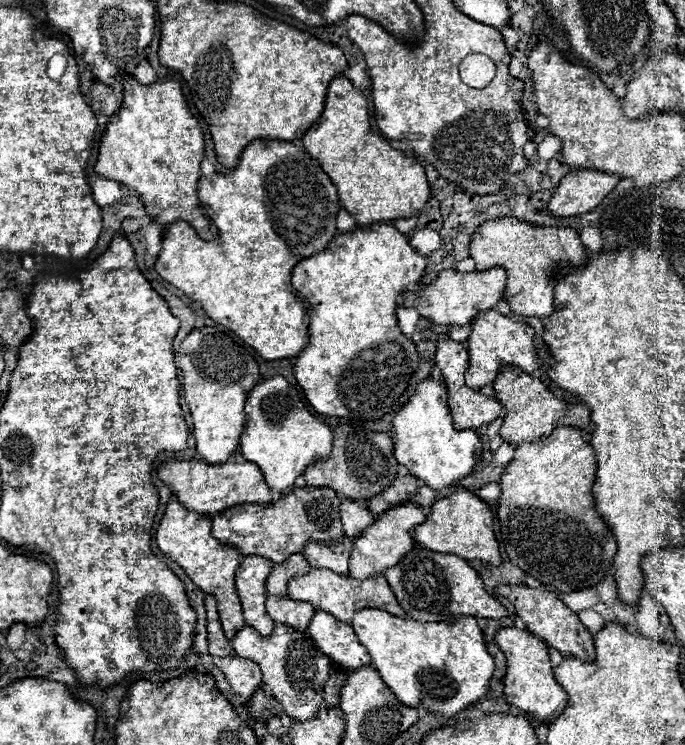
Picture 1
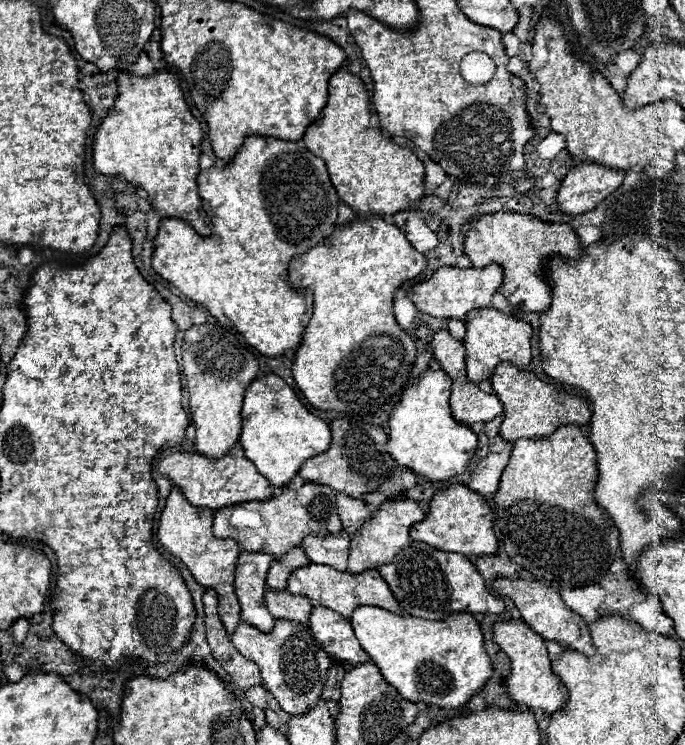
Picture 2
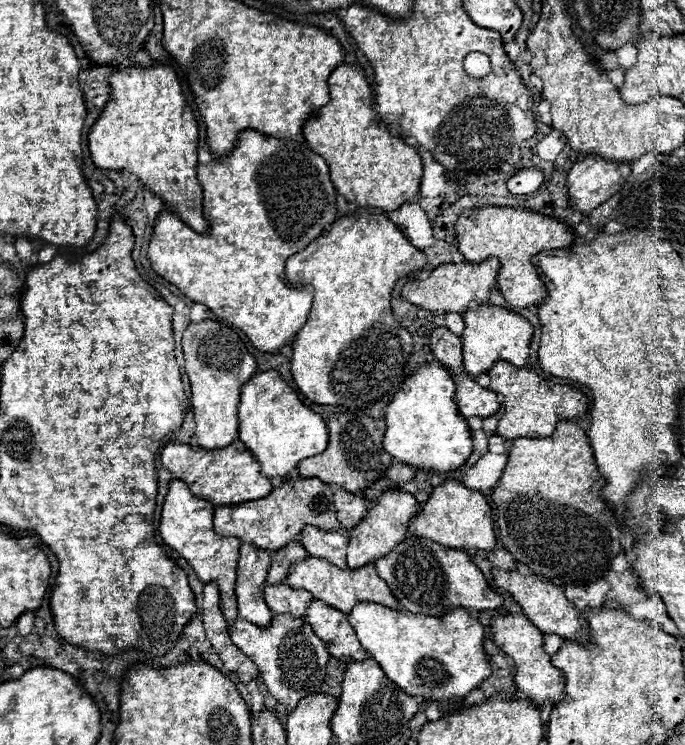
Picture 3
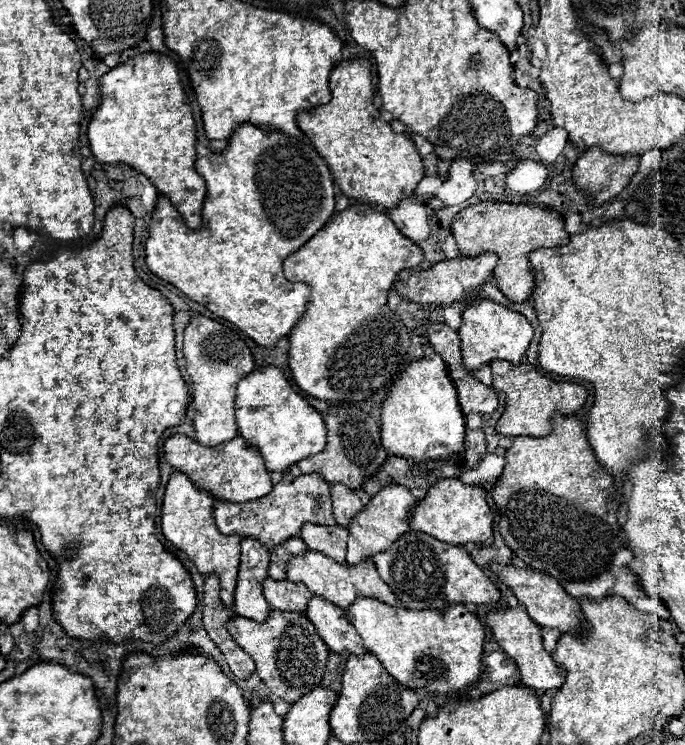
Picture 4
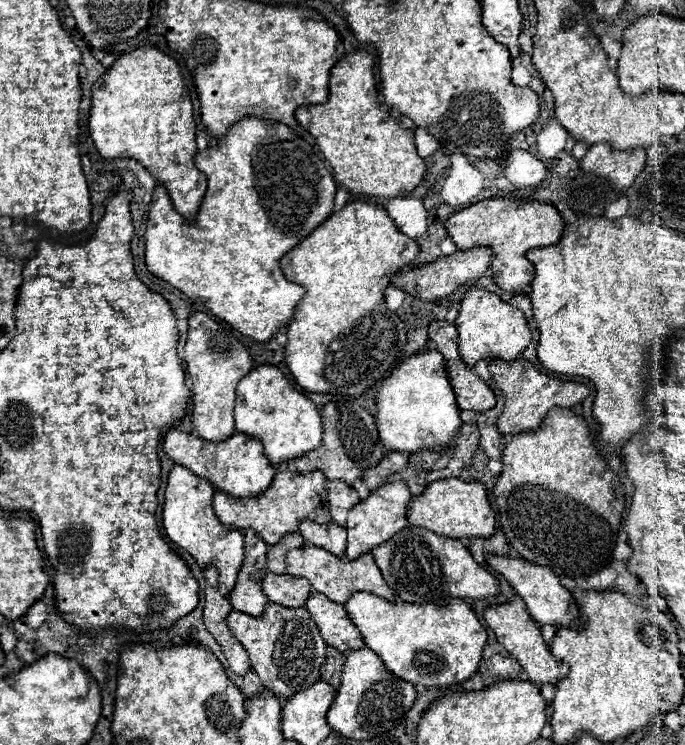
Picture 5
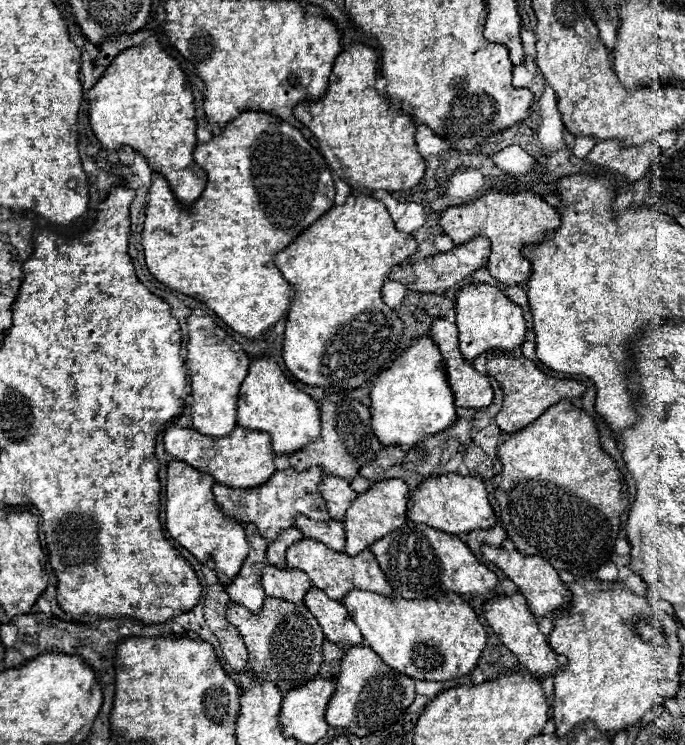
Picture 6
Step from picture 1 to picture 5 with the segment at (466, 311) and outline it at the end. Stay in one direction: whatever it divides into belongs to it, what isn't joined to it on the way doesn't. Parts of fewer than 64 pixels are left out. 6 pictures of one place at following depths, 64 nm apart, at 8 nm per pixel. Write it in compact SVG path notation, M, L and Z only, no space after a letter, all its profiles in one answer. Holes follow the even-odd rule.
M474 246L470 250L456 250L450 256L440 256L432 262L422 264L422 266L394 274L392 284L404 288L408 294L412 294L416 298L440 300L440 298L450 296L460 286L472 286L488 270L490 262L492 262L492 250L488 246Z

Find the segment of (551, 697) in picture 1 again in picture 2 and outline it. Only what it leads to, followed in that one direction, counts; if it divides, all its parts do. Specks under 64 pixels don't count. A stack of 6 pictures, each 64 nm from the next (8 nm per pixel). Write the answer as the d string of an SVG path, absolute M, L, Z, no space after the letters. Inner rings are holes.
M504 620L494 624L494 642L510 656L512 672L508 678L508 692L512 700L530 710L544 710L548 714L562 708L568 700L566 686L554 674L550 666L550 658L544 646L544 638L540 638L524 620Z

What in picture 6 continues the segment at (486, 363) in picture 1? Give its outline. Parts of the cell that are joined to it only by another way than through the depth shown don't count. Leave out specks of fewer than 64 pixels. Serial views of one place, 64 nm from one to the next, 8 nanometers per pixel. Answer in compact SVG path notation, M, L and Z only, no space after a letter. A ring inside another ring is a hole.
M470 282L456 294L456 326L460 334L460 352L466 360L474 360L480 352L512 352L522 346L526 336L526 320L522 308L514 304L502 290L484 282Z

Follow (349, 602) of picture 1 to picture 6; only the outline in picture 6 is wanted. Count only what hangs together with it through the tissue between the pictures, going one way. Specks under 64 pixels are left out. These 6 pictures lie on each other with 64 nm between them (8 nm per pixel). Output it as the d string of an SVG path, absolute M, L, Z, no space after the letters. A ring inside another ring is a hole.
M304 538L296 546L292 546L292 550L288 550L286 564L290 568L298 568L298 570L306 572L312 580L312 586L324 590L334 600L342 600L350 590L356 590L356 588L378 592L382 596L392 596L392 586L386 580L386 576L382 574L378 562L370 550L364 550L356 556L348 556L344 552L336 552L336 550L324 546L322 542L316 542L312 538Z

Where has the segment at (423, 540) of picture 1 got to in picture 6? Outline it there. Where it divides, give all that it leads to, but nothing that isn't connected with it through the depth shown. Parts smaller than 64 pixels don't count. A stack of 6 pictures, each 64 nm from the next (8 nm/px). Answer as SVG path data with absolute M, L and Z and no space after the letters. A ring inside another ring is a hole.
M440 474L422 480L422 484L408 494L408 518L412 522L428 524L436 530L448 534L488 530L494 526L494 510L488 502L488 492L480 476L462 476L462 474Z

